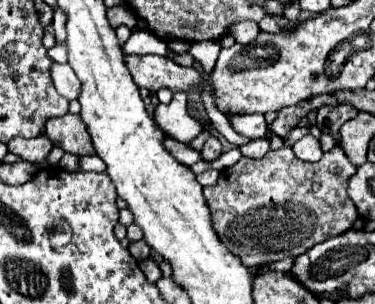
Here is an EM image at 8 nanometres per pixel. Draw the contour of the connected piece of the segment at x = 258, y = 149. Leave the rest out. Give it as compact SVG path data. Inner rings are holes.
M257 139L257 141L251 141L243 147L239 147L241 155L243 157L249 157L249 159L261 159L267 151L269 151L269 139Z

